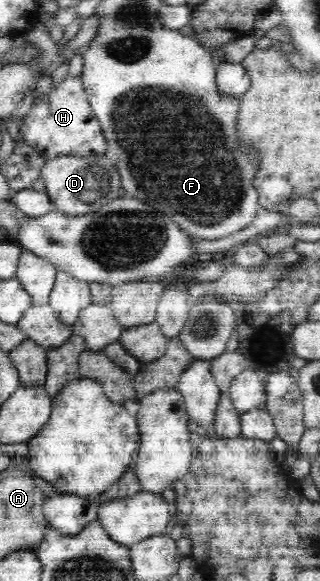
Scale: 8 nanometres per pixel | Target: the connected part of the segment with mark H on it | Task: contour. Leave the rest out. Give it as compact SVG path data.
M65 77L59 85L53 87L47 95L35 99L31 111L21 123L20 135L26 145L42 156L45 161L59 155L87 157L107 154L107 140L101 124L93 113L89 95L85 93L82 77Z

